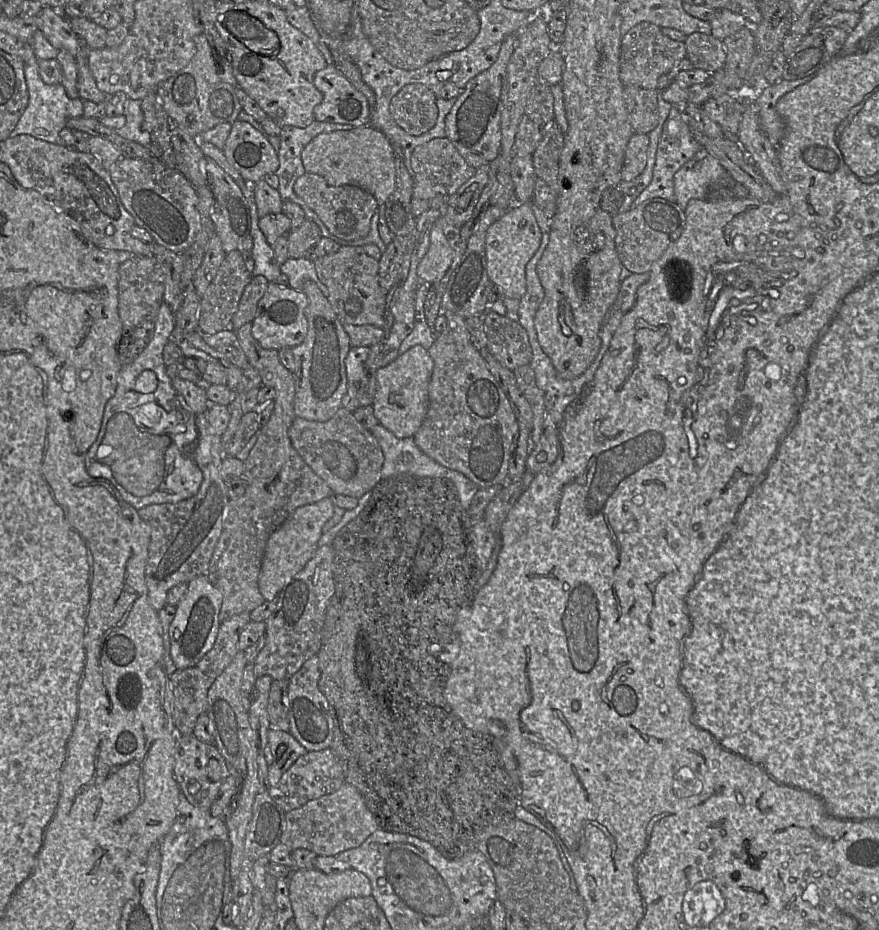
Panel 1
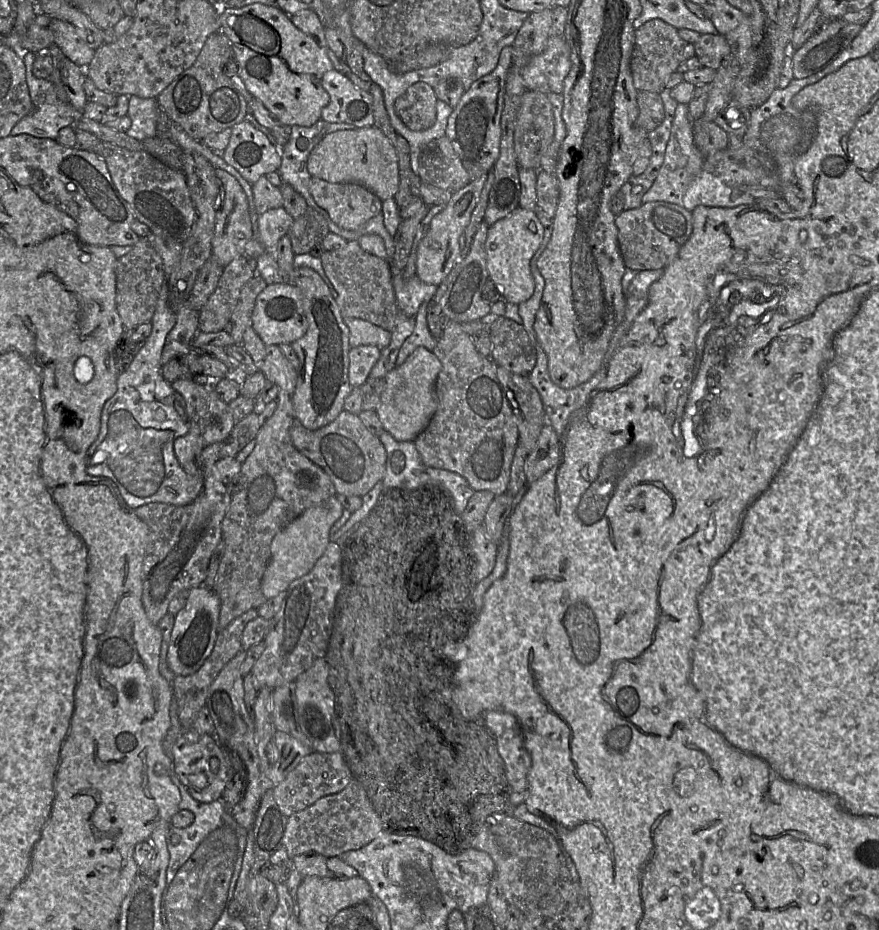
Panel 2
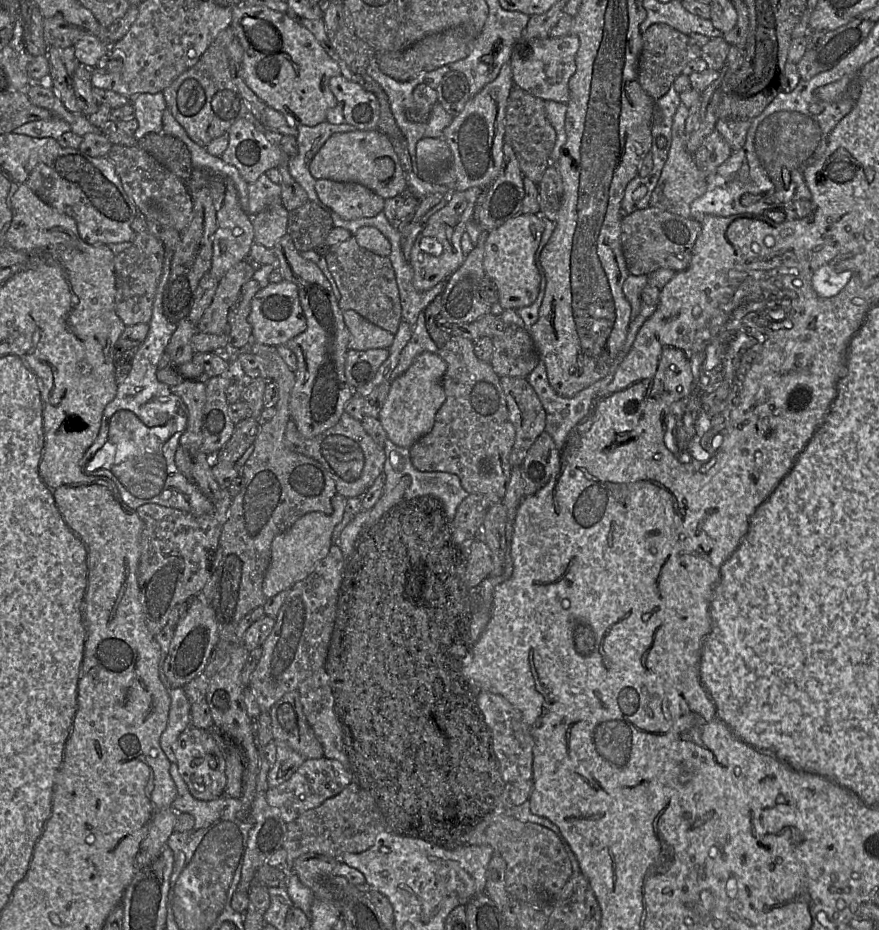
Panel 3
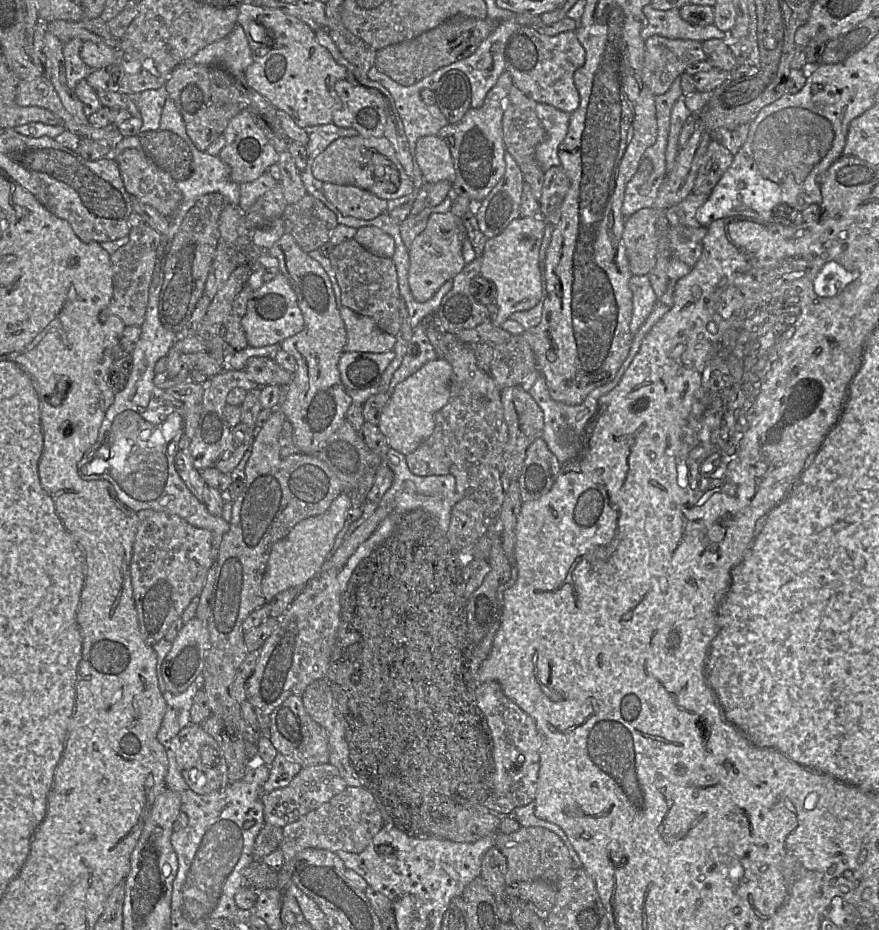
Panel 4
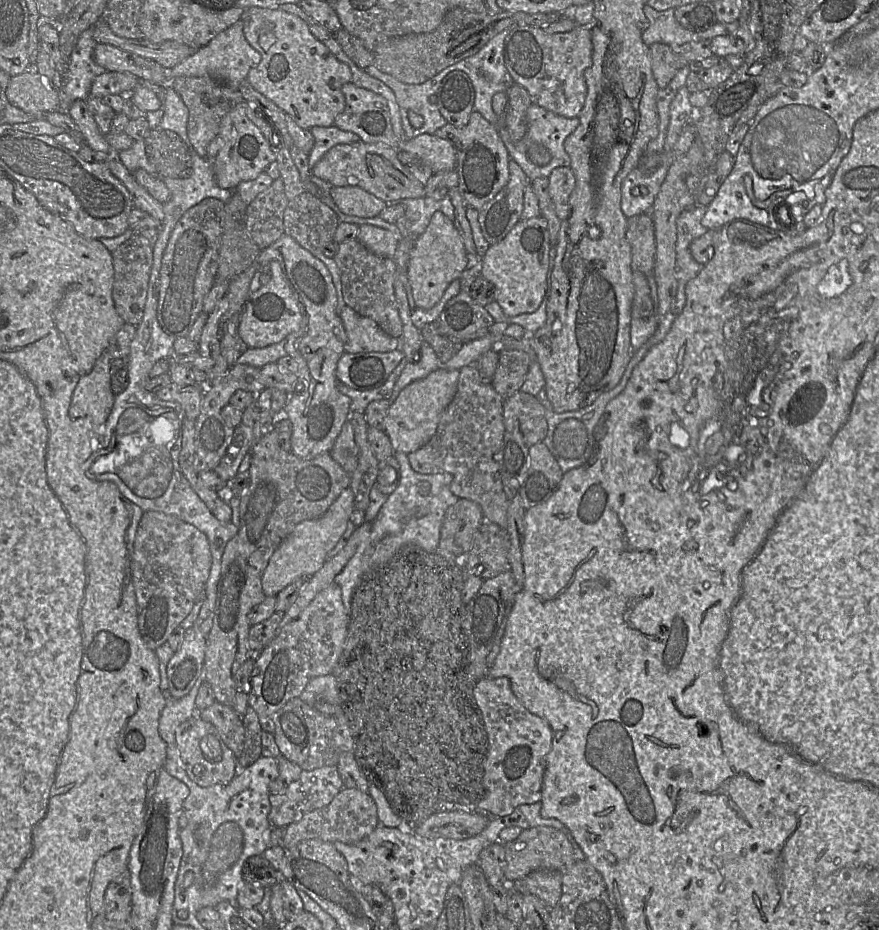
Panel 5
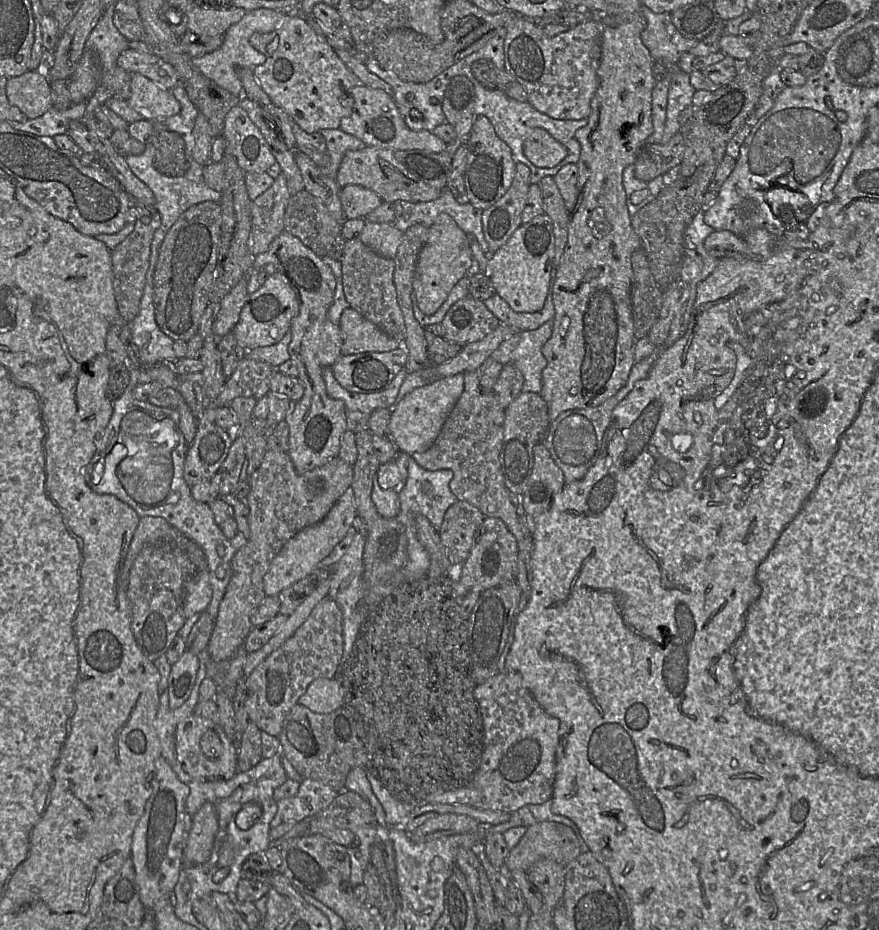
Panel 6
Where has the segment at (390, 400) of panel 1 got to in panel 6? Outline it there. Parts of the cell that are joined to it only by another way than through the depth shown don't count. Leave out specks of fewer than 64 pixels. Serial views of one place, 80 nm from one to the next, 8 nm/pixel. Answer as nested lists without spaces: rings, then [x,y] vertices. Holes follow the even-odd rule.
[[[464,374],[440,377],[434,382],[408,393],[391,413],[389,429],[399,448],[399,452],[412,455],[427,451],[436,440],[449,413],[464,390]]]

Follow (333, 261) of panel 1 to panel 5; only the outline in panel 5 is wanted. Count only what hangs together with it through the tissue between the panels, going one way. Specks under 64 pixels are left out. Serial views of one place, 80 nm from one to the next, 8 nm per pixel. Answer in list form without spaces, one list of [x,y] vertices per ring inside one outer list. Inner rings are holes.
[[[357,239],[343,241],[334,256],[341,278],[343,299],[358,314],[373,319],[389,336],[400,338],[403,332],[394,283],[396,264],[393,258],[370,252]]]

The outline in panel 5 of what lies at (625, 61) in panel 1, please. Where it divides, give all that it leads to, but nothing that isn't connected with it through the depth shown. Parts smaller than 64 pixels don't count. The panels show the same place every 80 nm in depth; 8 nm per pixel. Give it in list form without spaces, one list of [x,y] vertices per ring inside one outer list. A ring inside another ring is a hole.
[[[711,40],[691,41],[682,45],[657,42],[650,45],[649,50],[652,74],[659,89],[665,88],[684,66],[713,55]]]

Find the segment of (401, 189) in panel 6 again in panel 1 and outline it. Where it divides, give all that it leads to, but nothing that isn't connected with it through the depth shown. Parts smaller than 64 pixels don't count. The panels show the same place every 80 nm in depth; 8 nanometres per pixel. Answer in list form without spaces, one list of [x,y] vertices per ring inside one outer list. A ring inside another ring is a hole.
[[[371,125],[319,134],[304,147],[301,159],[306,172],[320,175],[331,186],[360,187],[371,193],[379,205],[385,204],[395,190],[393,146],[380,130]]]

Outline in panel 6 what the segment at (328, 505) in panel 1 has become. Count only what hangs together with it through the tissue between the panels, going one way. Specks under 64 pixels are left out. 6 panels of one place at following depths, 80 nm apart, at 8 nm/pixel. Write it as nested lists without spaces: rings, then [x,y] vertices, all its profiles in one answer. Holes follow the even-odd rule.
[[[349,487],[320,522],[298,532],[284,545],[273,559],[267,573],[263,577],[265,594],[267,596],[278,595],[282,590],[316,570],[319,563],[326,558],[335,546],[346,536],[356,516],[354,491]]]

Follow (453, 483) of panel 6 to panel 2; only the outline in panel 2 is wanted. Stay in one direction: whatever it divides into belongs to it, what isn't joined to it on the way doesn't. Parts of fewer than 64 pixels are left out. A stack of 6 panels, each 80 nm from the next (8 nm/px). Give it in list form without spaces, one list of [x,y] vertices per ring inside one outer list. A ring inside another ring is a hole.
[[[454,320],[444,329],[432,352],[440,360],[442,368],[435,382],[437,409],[428,426],[414,440],[422,463],[460,474],[474,491],[489,490],[495,496],[506,493],[519,432],[506,391],[496,375],[498,365],[476,350],[471,336]]]

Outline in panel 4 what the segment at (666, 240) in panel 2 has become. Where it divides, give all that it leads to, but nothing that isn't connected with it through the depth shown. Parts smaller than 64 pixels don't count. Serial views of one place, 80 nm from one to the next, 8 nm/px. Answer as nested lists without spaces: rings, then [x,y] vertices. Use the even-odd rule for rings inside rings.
[[[655,207],[642,208],[625,218],[623,244],[634,276],[647,275],[656,263],[656,223],[662,211]],[[670,226],[669,240],[672,257],[694,266],[702,254],[707,227]]]

